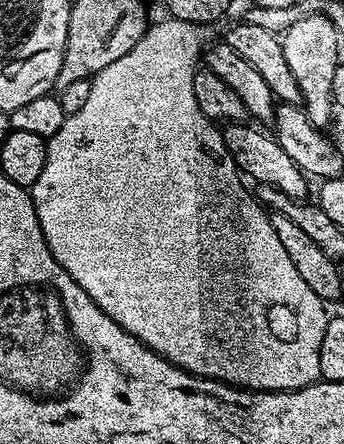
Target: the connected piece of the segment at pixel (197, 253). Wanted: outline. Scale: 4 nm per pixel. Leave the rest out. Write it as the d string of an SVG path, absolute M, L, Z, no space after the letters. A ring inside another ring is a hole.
M163 17L163 22L147 25L146 34L136 44L136 48L132 48L132 52L120 56L120 60L115 60L112 64L108 64L108 68L99 70L91 81L91 92L85 105L81 106L80 112L72 112L66 116L64 124L60 124L60 132L56 132L46 143L47 159L44 160L44 168L40 171L40 176L36 177L36 182L29 188L30 195L34 201L36 208L36 216L40 216L40 228L44 232L44 240L48 244L48 248L52 252L52 256L56 260L56 264L60 264L60 268L64 268L64 272L68 272L68 276L72 276L72 280L76 280L76 284L80 284L80 288L84 288L84 292L88 292L88 296L92 296L92 300L96 300L96 304L108 316L112 316L112 320L122 323L124 332L128 332L132 336L136 336L136 340L140 340L146 346L154 349L161 357L166 358L170 362L177 364L182 370L188 371L190 374L197 374L200 378L212 378L216 382L226 381L230 386L240 386L244 390L257 390L265 388L267 390L299 390L305 386L311 386L313 382L319 381L322 377L320 372L320 344L324 340L324 328L328 321L327 303L322 301L320 296L316 296L316 292L312 292L312 288L308 288L307 281L296 272L295 265L288 258L288 254L284 252L284 247L280 244L280 239L276 236L276 229L270 223L270 214L264 209L253 193L246 191L247 183L244 181L243 175L240 173L238 165L232 160L232 156L226 147L226 141L222 139L222 130L211 119L204 116L204 112L200 112L200 104L196 104L194 93L192 92L192 80L194 79L194 71L199 69L200 59L203 57L204 51L207 49L206 30L198 26L194 22L188 20L180 20L179 18Z

